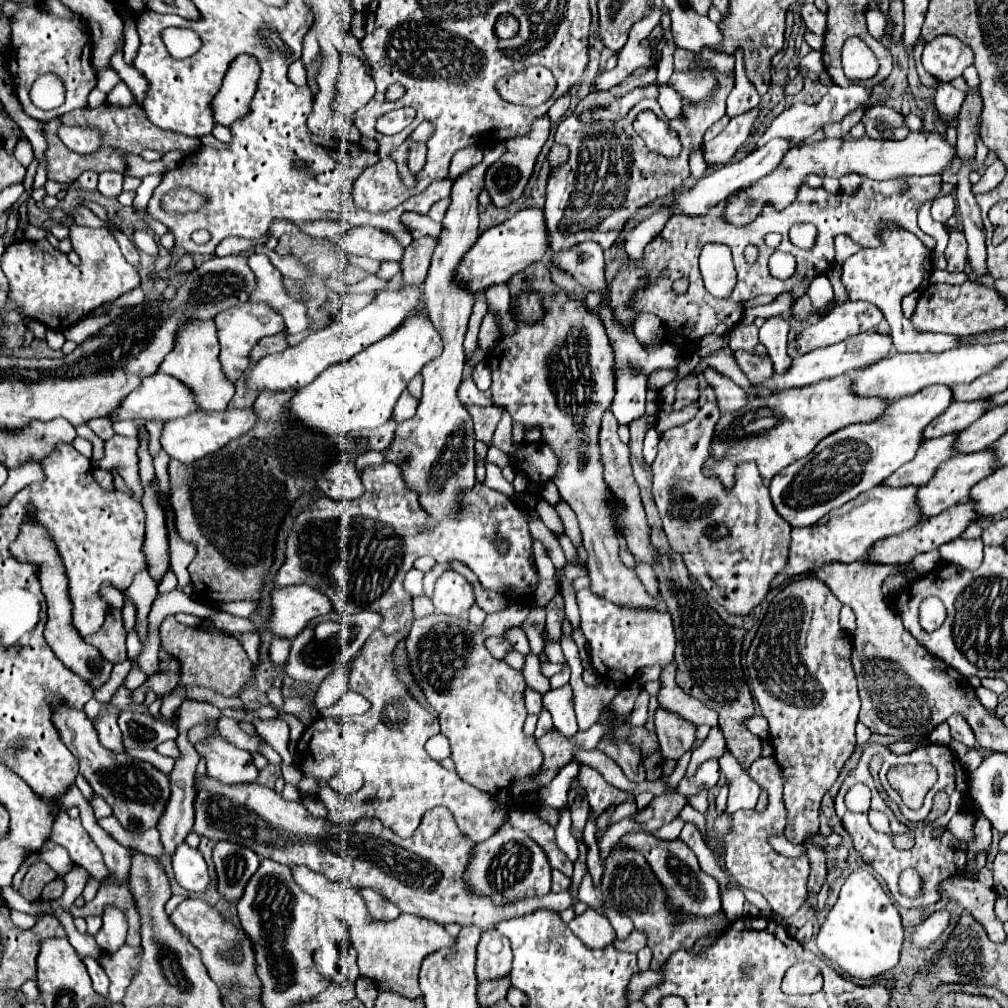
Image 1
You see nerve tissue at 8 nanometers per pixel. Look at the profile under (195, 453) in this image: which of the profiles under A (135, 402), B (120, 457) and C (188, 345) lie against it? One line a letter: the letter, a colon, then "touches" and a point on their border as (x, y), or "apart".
A: touches (181, 417)
B: apart
C: touches (213, 409)

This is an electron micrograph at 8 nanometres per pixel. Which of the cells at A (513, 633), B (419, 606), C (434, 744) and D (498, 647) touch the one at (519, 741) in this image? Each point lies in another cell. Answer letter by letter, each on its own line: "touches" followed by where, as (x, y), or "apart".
A: touches (509, 625)
B: touches (424, 616)
C: touches (448, 742)
D: touches (488, 649)

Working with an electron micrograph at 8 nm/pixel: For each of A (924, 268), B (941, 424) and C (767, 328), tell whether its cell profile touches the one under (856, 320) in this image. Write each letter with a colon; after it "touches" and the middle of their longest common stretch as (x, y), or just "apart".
A: touches (869, 303)
B: apart
C: touches (788, 351)

